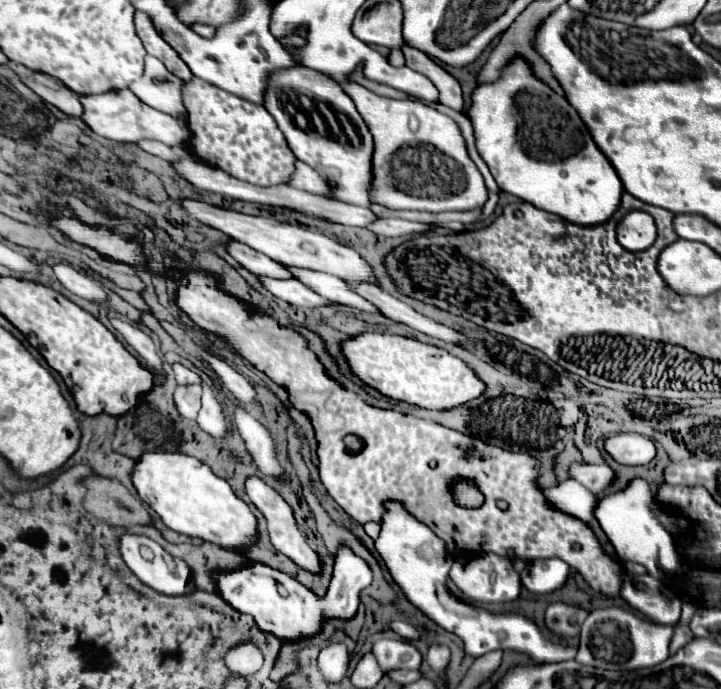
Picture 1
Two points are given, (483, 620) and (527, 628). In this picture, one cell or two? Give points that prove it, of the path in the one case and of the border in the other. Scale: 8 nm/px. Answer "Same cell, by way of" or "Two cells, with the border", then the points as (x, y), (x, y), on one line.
Same cell, by way of (505, 623)

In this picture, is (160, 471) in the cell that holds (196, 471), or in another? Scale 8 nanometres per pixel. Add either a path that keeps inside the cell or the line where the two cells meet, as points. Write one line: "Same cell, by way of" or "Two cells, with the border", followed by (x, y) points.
Same cell, by way of (178, 467)

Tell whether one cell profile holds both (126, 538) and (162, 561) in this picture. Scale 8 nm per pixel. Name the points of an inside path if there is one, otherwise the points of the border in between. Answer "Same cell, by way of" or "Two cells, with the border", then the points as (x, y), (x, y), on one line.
Same cell, by way of (136, 554), (145, 567), (158, 565)

